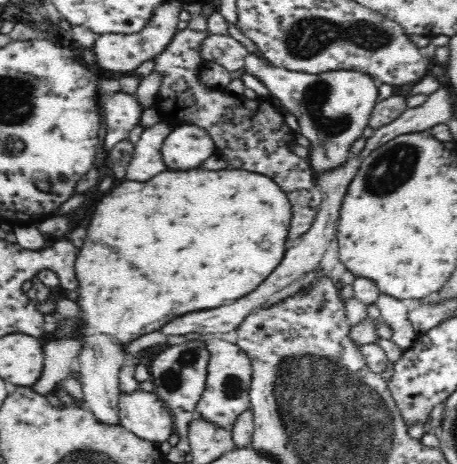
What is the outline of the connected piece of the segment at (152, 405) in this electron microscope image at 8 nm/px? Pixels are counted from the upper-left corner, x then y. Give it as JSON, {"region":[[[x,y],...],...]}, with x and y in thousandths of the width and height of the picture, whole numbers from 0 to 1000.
{"region":[[[300,841],[260,856],[263,914],[289,935],[346,959],[365,955],[383,931],[374,888],[335,845]]]}

